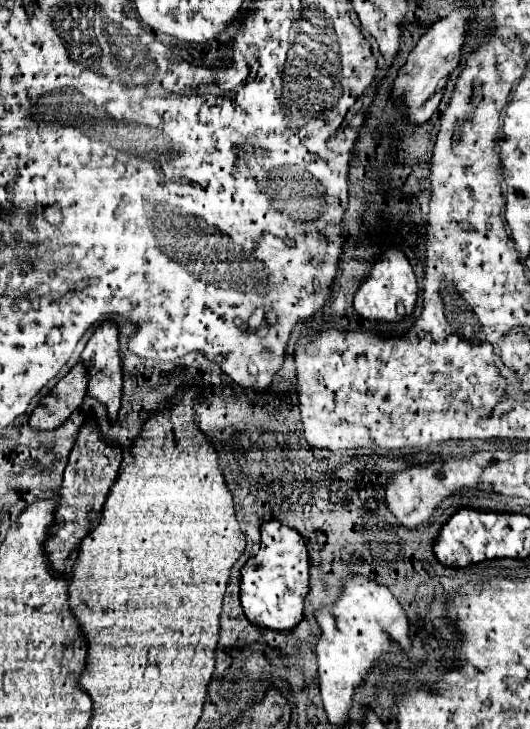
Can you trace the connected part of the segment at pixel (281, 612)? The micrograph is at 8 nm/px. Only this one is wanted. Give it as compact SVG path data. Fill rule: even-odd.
M279 521L263 523L261 549L241 569L241 605L247 619L255 625L277 631L295 629L299 621L303 621L305 597L311 581L309 569L311 559L301 533Z

